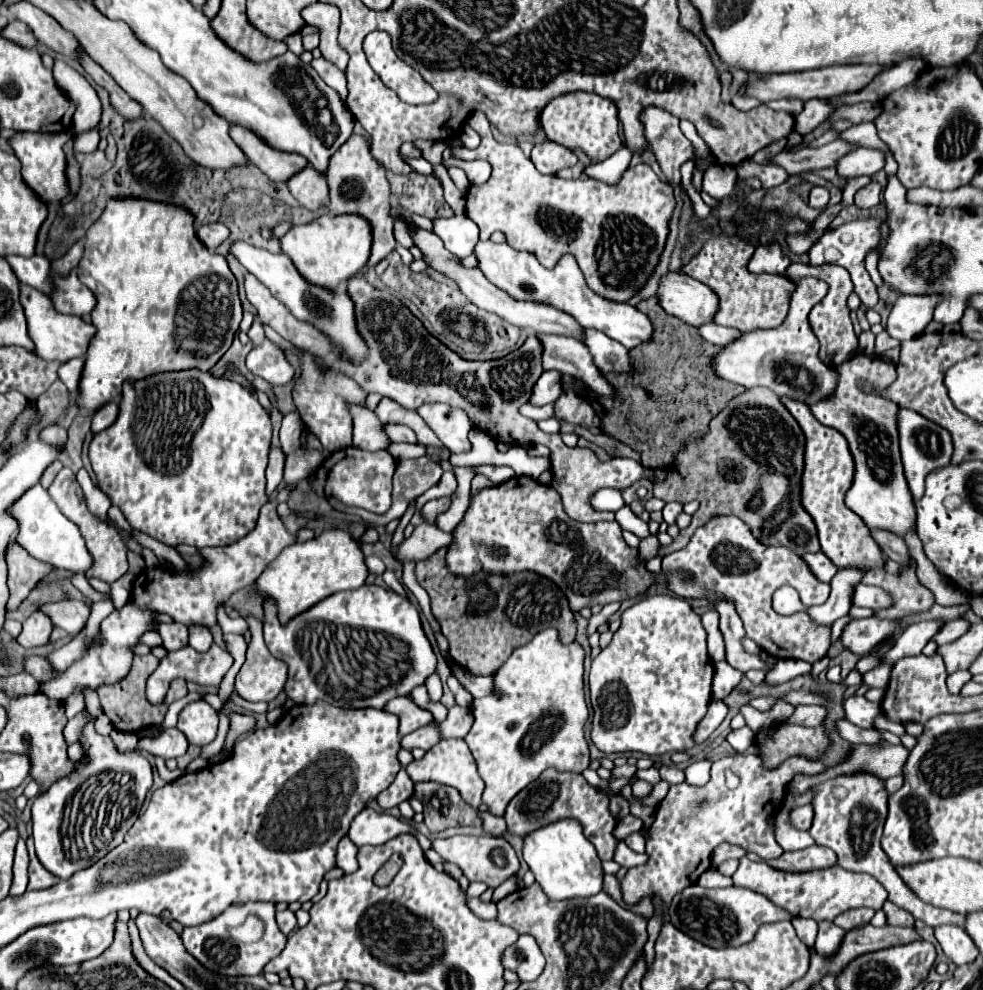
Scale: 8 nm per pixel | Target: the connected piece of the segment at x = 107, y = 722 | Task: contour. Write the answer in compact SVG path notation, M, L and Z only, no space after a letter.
M104 713L96 718L94 727L102 735L109 735L114 729L113 723Z

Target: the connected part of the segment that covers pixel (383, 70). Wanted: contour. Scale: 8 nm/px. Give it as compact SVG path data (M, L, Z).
M368 34L364 40L364 52L372 70L382 78L388 88L392 88L400 96L402 102L418 106L438 100L438 92L430 88L430 84L424 82L414 68L408 68L406 62L396 56L388 34Z

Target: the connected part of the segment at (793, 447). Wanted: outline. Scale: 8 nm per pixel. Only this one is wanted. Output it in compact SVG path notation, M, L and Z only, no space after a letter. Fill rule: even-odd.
M762 386L748 388L744 394L732 398L710 420L708 428L710 430L706 436L686 442L684 450L674 454L674 466L668 470L668 476L664 478L664 482L654 484L652 494L664 502L674 502L674 500L682 504L690 500L700 502L700 510L694 514L690 526L680 530L680 536L676 536L670 546L660 546L658 556L666 556L684 548L694 530L706 524L714 514L732 514L742 518L742 522L750 526L752 534L766 546L786 546L800 556L808 552L818 552L820 542L816 536L816 526L800 504L800 478L802 478L802 454L804 454L802 430L798 422L794 422L792 414L782 406L778 394Z

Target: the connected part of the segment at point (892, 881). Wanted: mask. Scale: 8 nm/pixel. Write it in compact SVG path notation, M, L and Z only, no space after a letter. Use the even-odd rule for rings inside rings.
M870 774L838 776L834 780L822 782L820 786L814 788L814 792L816 792L812 800L814 822L812 822L810 834L816 840L816 844L822 844L836 852L838 866L850 872L864 872L864 874L874 876L886 888L888 900L892 904L910 912L916 920L922 920L932 928L940 924L964 924L962 914L942 910L942 908L936 908L932 904L918 900L918 896L908 886L904 886L902 878L896 874L894 866L886 858L886 852L880 846L882 826L886 820L886 802L888 802L888 794L886 794L882 780Z

